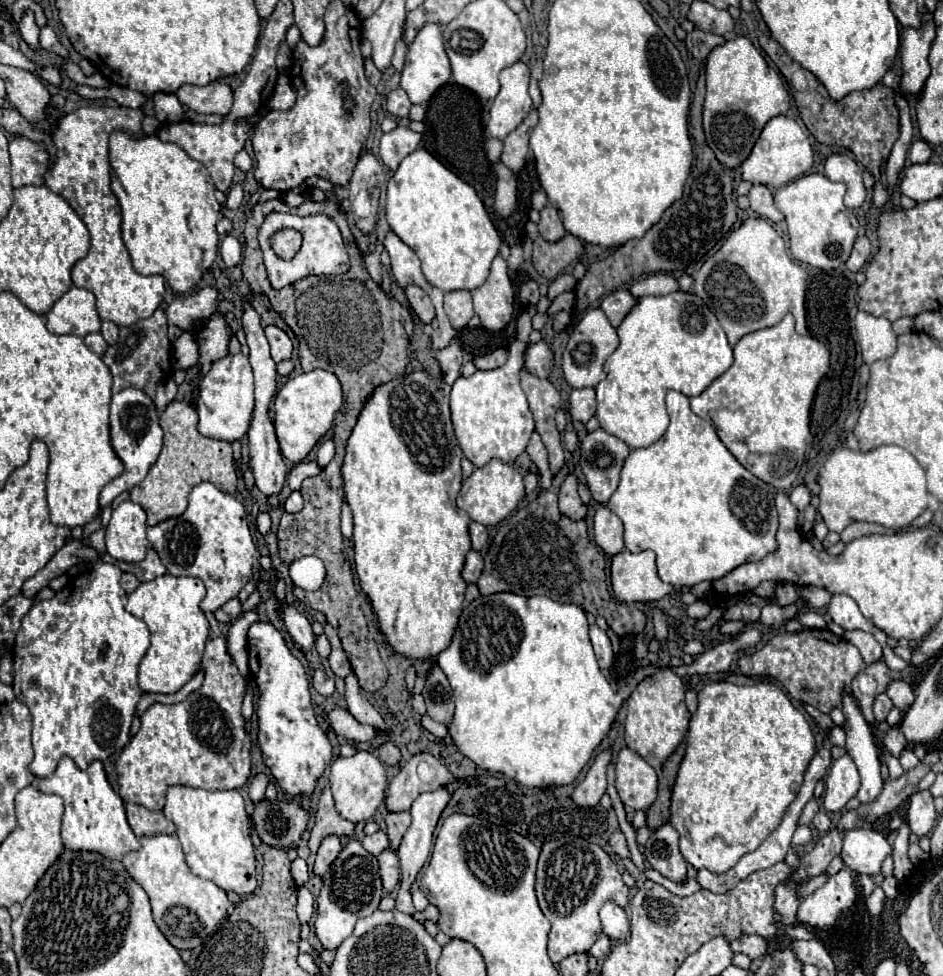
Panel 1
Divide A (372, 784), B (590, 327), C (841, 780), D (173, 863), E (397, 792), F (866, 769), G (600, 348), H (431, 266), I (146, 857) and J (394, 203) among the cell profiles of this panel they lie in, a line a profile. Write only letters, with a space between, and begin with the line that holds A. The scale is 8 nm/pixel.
A
B G
C
D I
E
F
H J

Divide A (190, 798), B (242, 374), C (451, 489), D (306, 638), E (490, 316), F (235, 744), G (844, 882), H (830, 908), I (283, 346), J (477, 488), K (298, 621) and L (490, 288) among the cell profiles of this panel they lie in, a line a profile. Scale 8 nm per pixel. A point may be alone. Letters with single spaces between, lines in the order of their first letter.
A
B
C
D K
E L
F
G H
I
J

